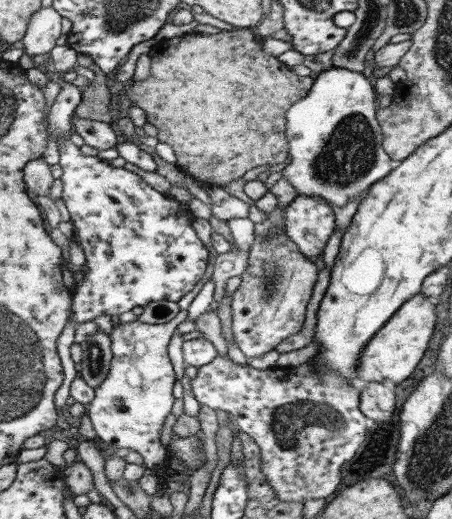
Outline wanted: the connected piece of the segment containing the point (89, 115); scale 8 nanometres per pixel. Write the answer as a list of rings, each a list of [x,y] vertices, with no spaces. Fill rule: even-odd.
[[[77,53],[76,64],[93,74],[89,84],[81,89],[81,102],[74,109],[74,114],[79,119],[96,120],[97,122],[109,122],[107,105],[111,98],[112,88],[108,85],[109,80],[105,78],[90,57]]]

